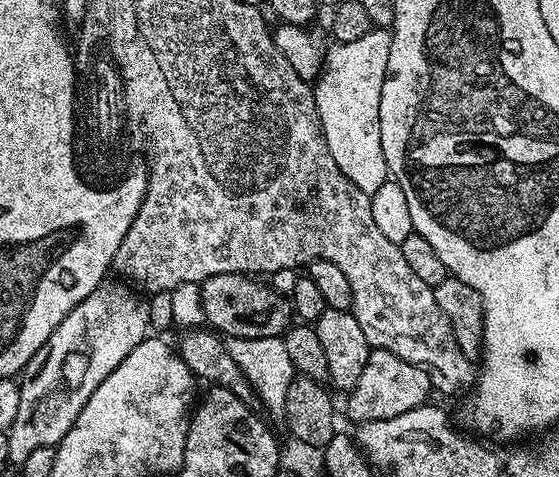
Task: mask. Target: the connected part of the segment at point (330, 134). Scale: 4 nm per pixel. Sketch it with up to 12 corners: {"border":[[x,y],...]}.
{"border":[[392,35],[331,42],[313,84],[322,135],[361,191],[380,141]]}

